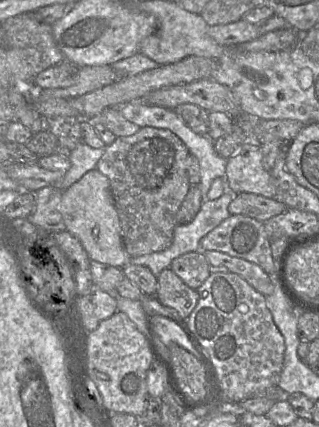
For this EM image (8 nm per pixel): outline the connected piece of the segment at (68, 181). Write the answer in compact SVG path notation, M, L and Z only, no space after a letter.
M79 141L73 151L71 151L70 168L60 183L62 191L80 180L88 171L96 169L98 161L104 154L105 148L92 148L82 141Z

